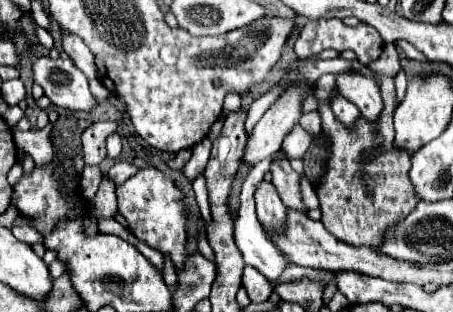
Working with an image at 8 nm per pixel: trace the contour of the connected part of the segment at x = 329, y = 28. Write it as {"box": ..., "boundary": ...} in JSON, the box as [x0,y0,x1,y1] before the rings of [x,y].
{"box":[295,18,383,64],"boundary":[[[323,18],[323,20],[313,20],[307,22],[305,28],[301,30],[297,42],[295,42],[295,54],[297,58],[307,58],[307,56],[315,56],[327,48],[333,48],[337,52],[345,52],[345,50],[353,50],[359,58],[361,64],[369,64],[371,60],[377,60],[381,56],[383,50],[383,40],[379,36],[379,32],[373,26],[367,24],[359,24],[359,26],[345,26],[343,20],[339,18]]]}

